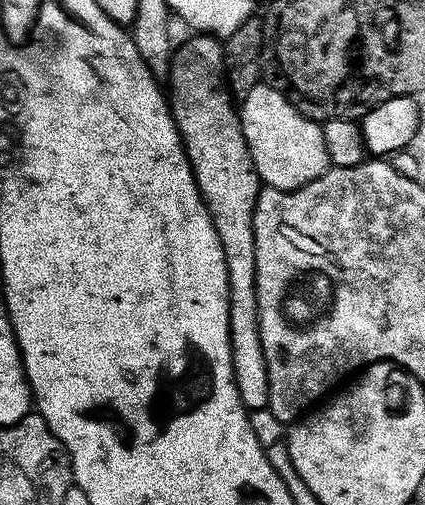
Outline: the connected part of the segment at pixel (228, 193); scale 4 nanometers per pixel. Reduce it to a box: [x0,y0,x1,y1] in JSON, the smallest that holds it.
[167,33,269,411]

